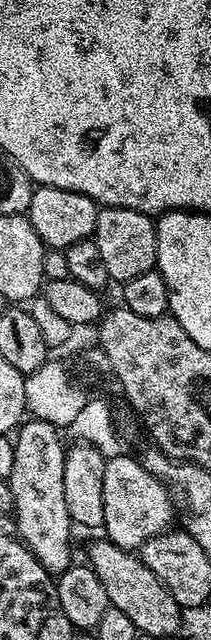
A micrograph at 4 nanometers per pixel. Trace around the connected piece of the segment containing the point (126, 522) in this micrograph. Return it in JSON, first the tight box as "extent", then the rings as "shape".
{"extent":[102,455,174,551],"shape":[[[121,455],[106,460],[106,475],[102,475],[102,526],[107,540],[129,551],[139,550],[146,539],[165,532],[173,524],[174,506],[168,488],[154,479],[150,471],[135,456]]]}

